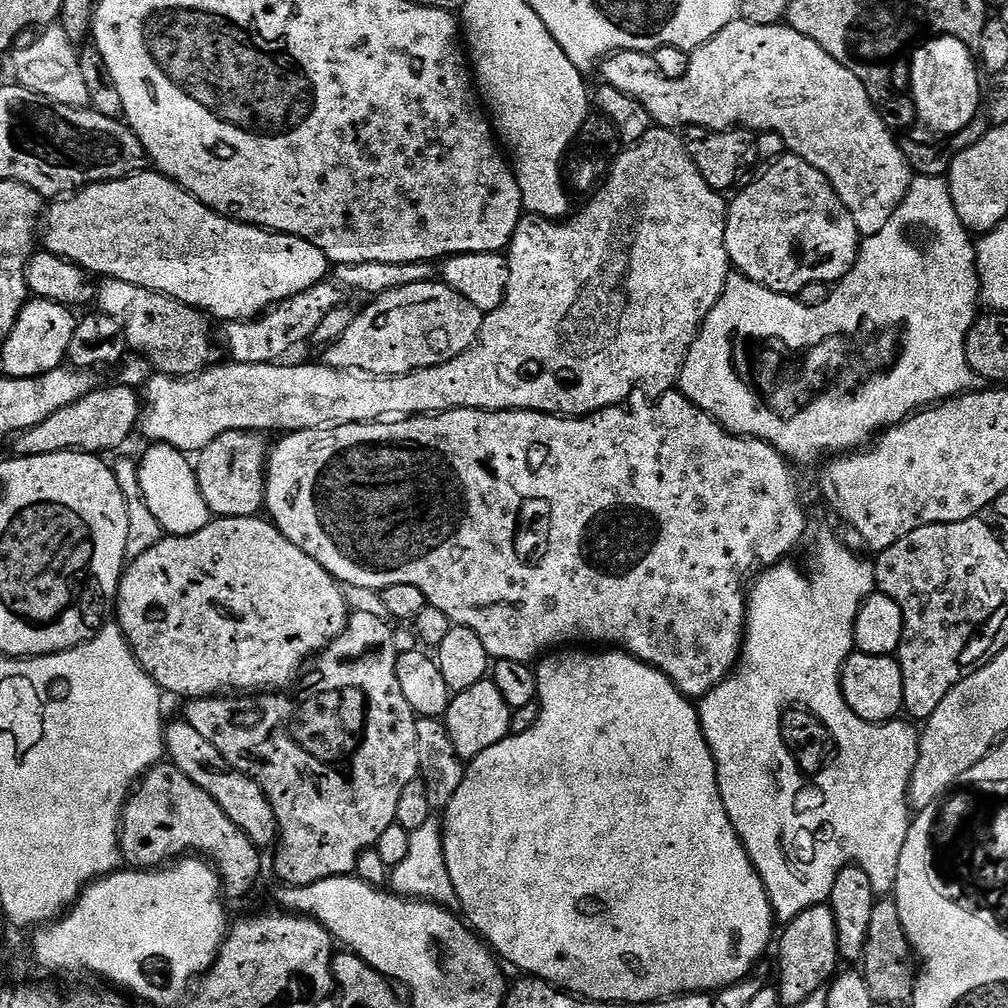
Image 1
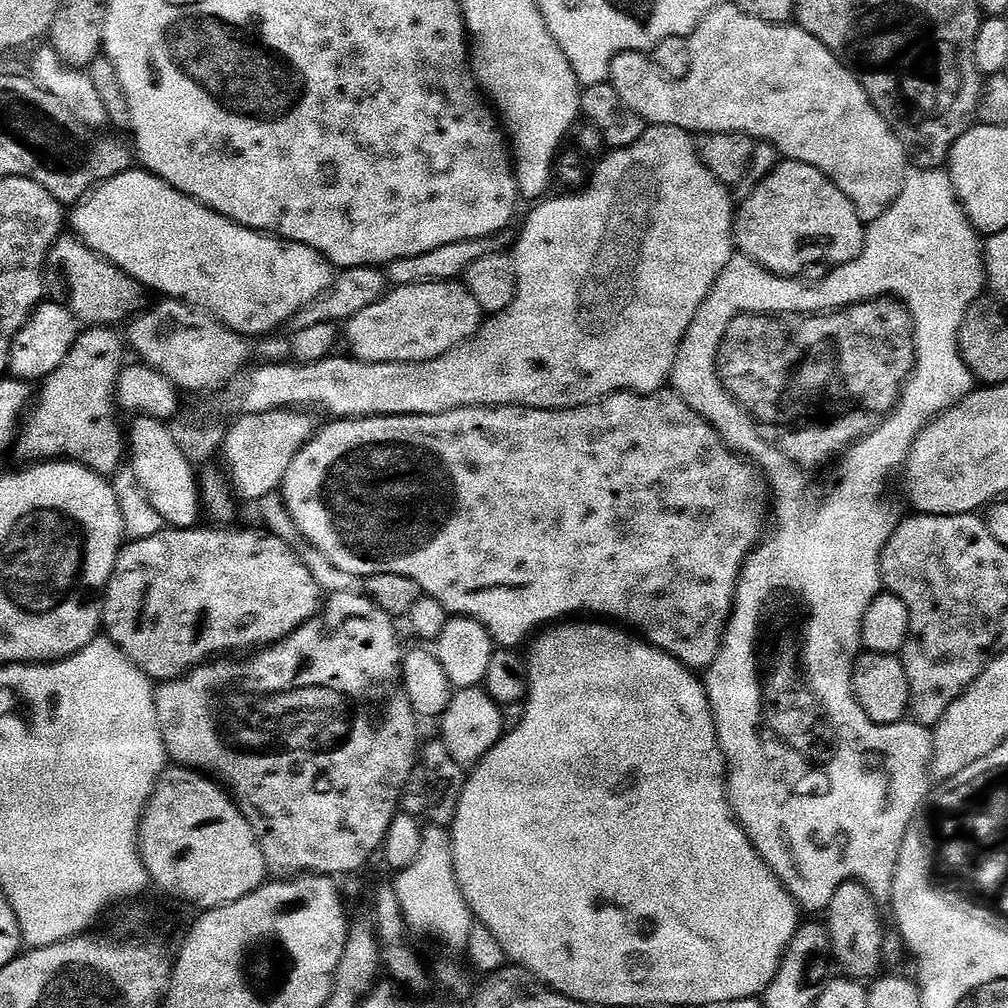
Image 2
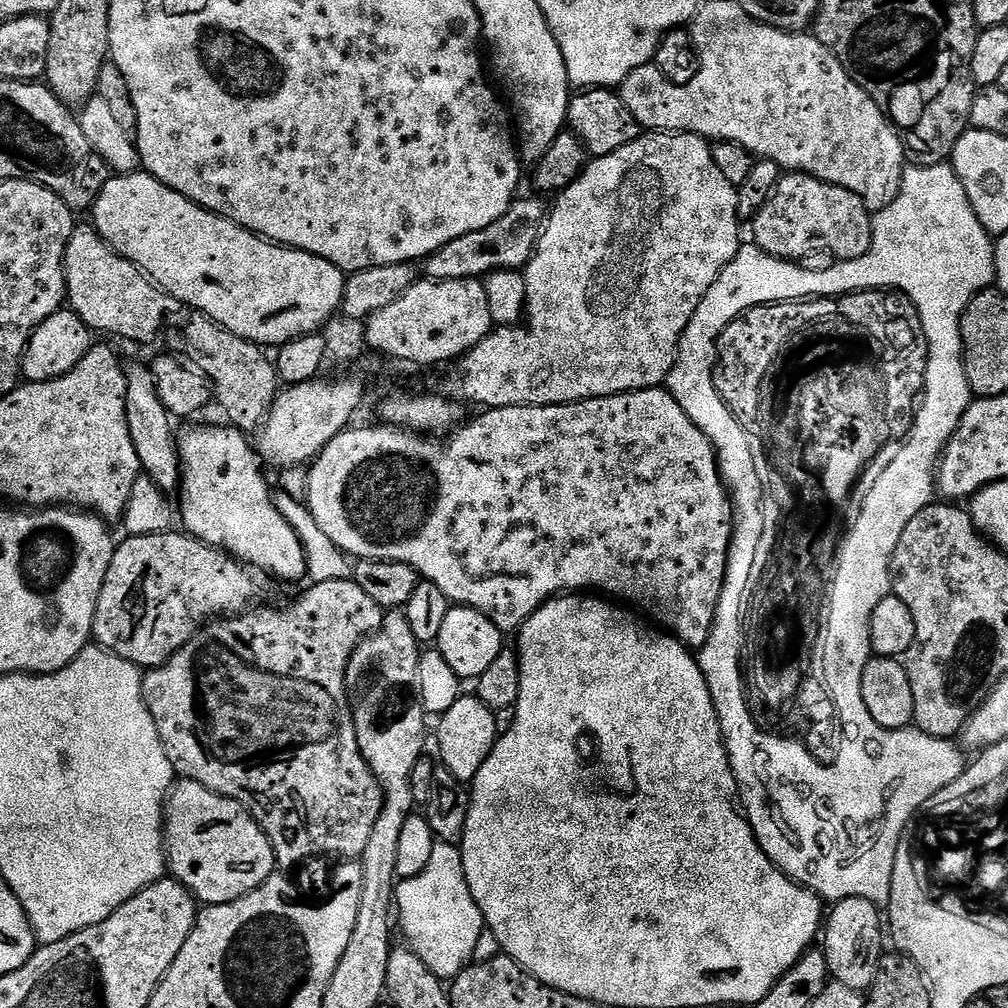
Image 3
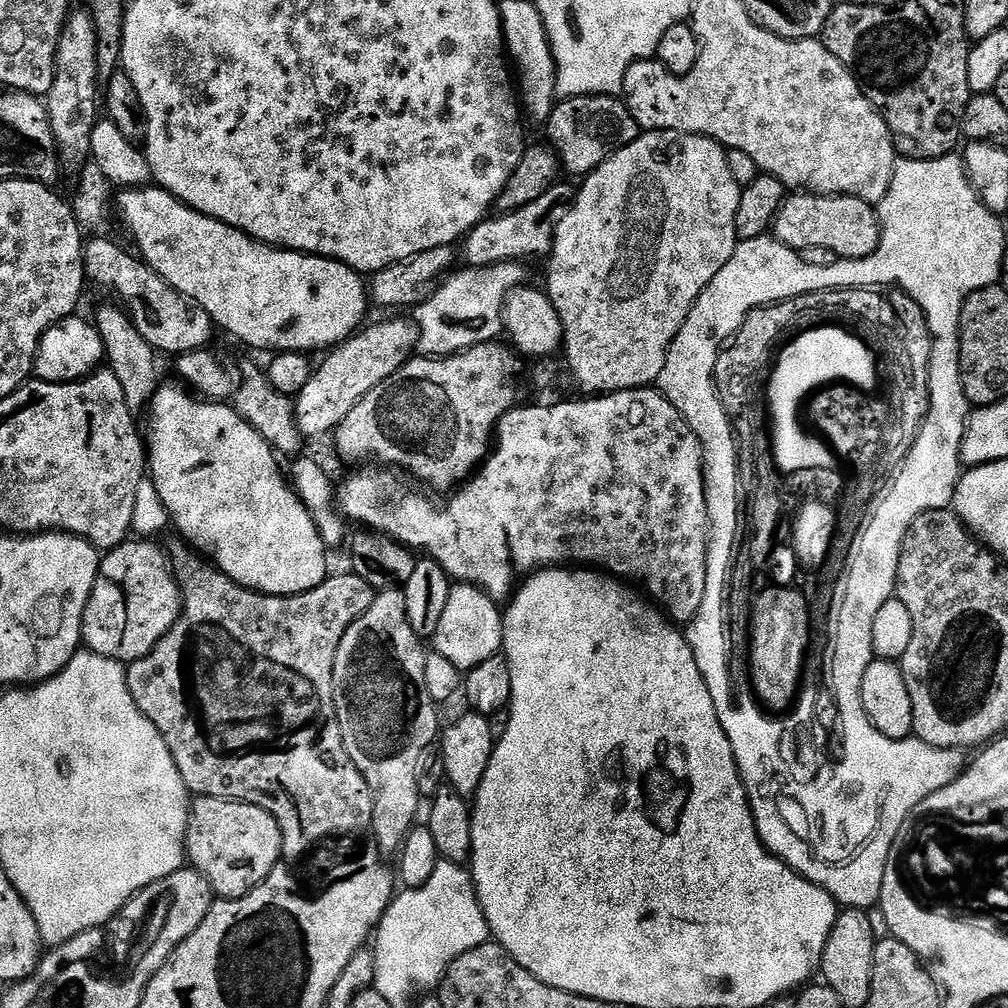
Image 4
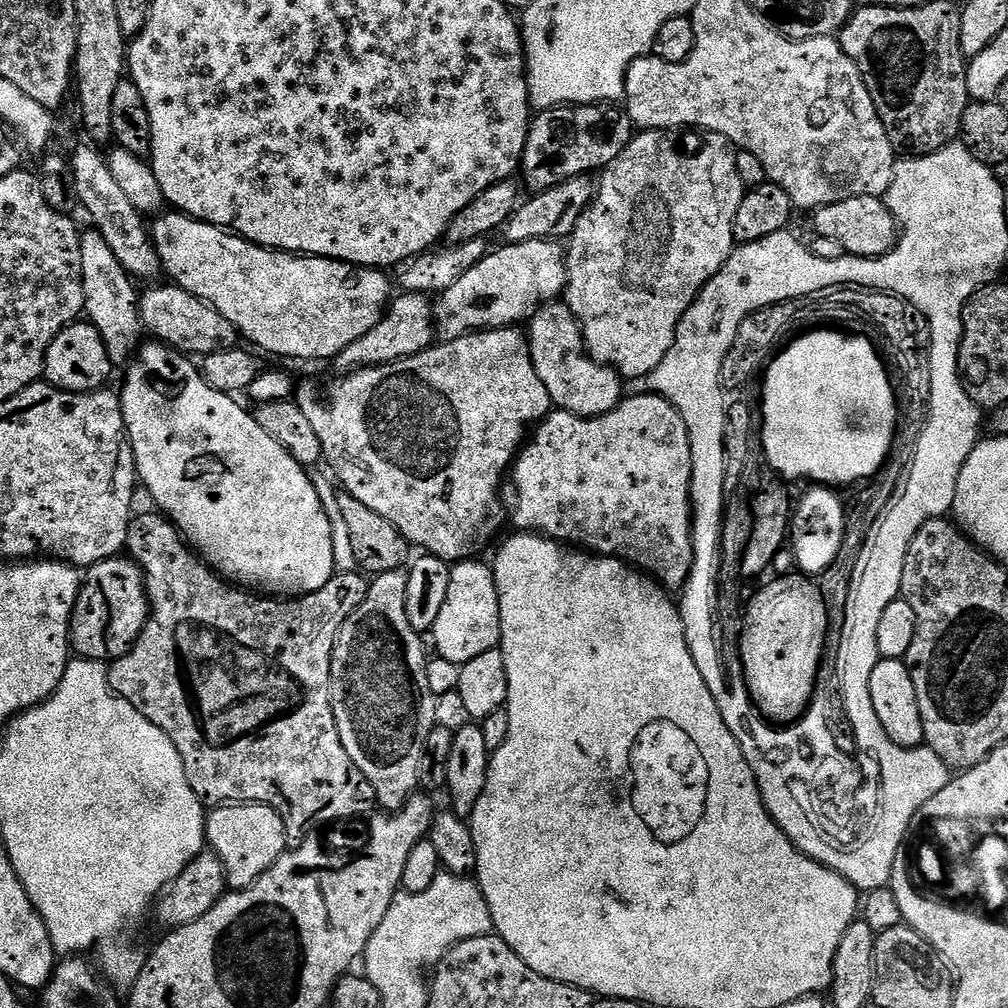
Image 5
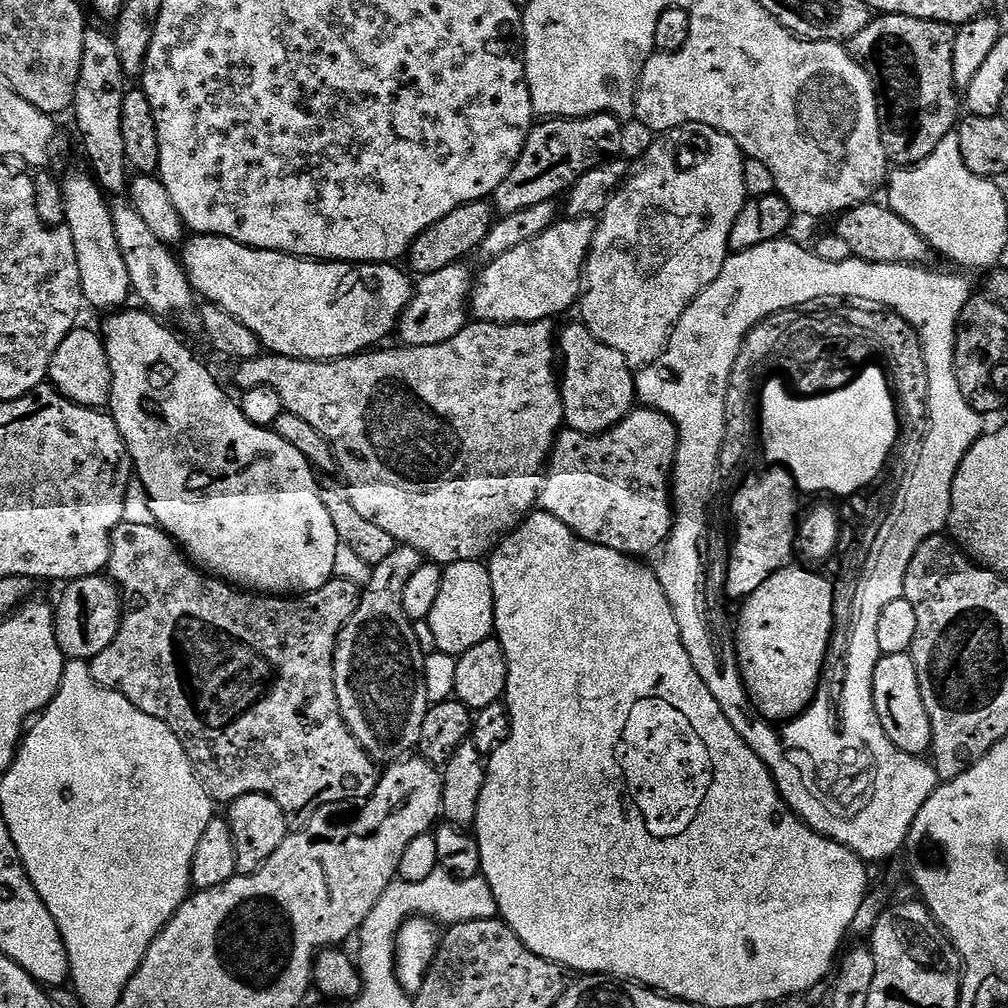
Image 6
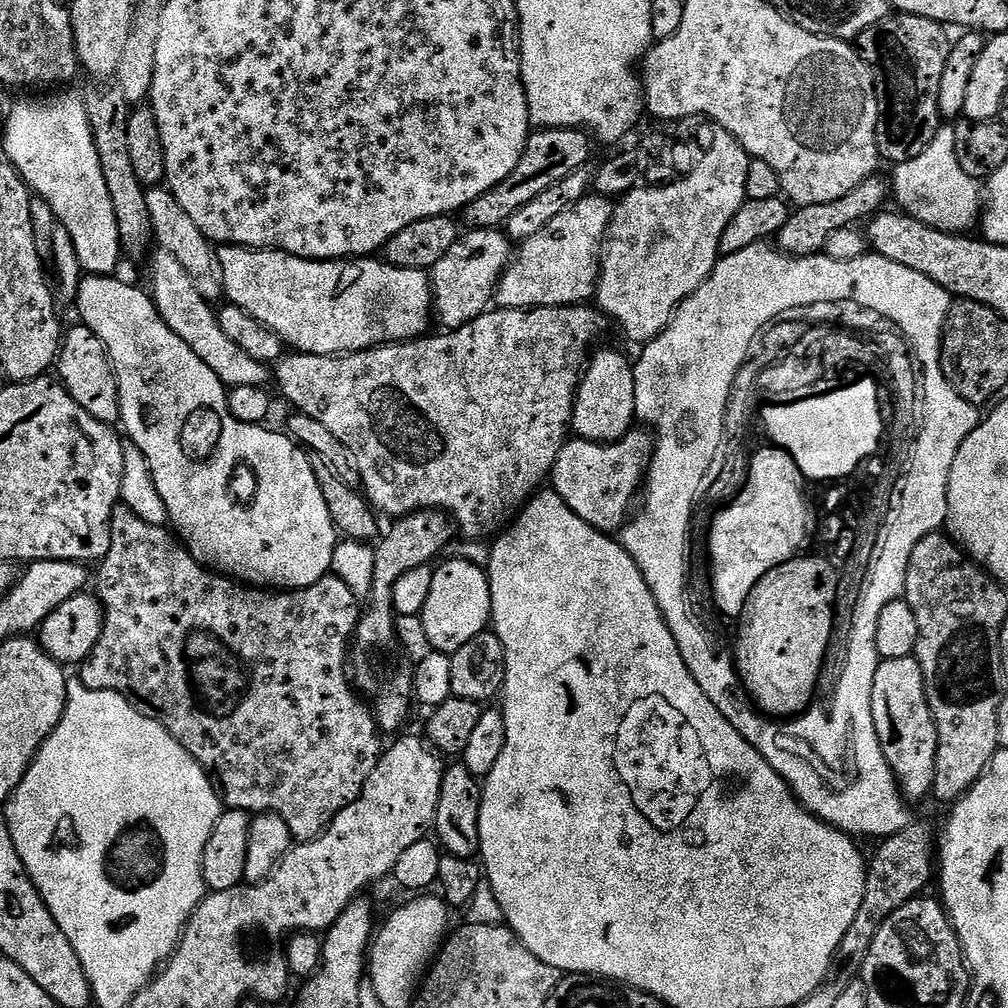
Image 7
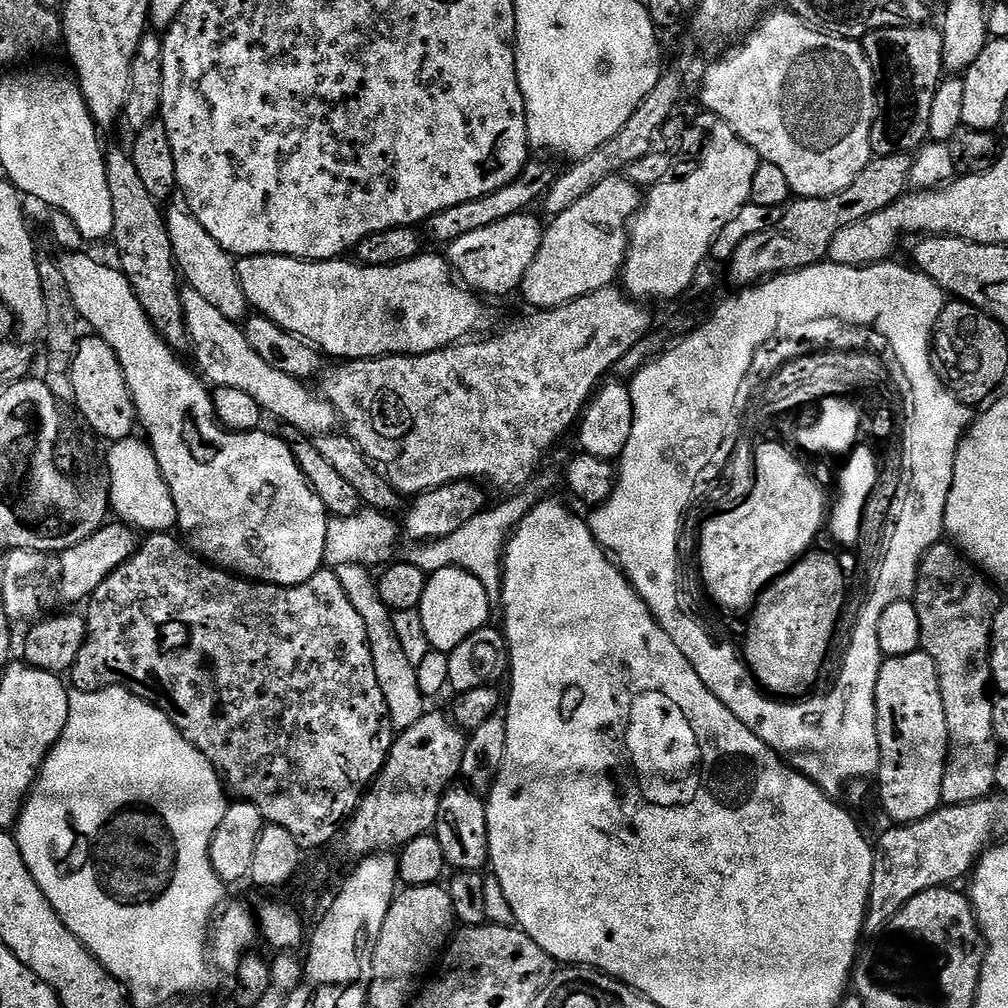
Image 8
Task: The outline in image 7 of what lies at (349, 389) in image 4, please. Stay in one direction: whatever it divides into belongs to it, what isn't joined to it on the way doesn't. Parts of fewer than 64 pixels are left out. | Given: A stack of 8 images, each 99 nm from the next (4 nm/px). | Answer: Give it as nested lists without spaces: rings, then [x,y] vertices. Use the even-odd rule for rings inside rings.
[[[473,228],[446,250],[446,258],[430,270],[434,316],[440,319],[441,329],[451,330],[466,326],[474,318],[489,311],[496,299],[500,278],[514,259],[514,244],[507,231],[499,228]]]

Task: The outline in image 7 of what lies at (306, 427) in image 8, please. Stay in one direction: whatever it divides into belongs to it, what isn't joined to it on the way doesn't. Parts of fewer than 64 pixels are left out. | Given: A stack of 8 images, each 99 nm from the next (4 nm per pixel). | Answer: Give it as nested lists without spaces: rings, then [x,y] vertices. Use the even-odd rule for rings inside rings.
[[[163,250],[153,251],[151,260],[150,295],[166,326],[170,326],[170,330],[174,330],[174,334],[178,334],[178,338],[182,338],[182,342],[186,342],[186,346],[190,346],[190,350],[194,350],[194,354],[198,354],[198,358],[202,358],[202,362],[206,362],[206,366],[210,366],[210,370],[214,370],[214,374],[218,374],[218,378],[229,389],[238,386],[267,385],[270,380],[269,369],[259,360],[250,358],[250,354],[242,350],[238,342],[232,342],[226,336],[226,330],[222,330],[220,325],[217,309],[209,300],[202,298],[202,294],[198,294],[190,274],[186,274],[186,266],[178,263],[178,258],[174,258],[174,254]]]

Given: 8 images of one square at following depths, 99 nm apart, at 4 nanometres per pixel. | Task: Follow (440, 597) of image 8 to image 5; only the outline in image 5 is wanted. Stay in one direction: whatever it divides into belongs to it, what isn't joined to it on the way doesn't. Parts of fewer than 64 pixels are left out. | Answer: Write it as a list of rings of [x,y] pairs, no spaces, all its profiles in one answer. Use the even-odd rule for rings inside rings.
[[[469,558],[451,565],[450,586],[446,590],[446,602],[438,613],[438,622],[434,622],[430,640],[436,643],[439,659],[448,660],[452,664],[465,664],[470,658],[478,658],[478,654],[486,654],[486,650],[497,647],[500,642],[500,599],[496,589],[496,577],[493,569],[479,564],[476,558]]]

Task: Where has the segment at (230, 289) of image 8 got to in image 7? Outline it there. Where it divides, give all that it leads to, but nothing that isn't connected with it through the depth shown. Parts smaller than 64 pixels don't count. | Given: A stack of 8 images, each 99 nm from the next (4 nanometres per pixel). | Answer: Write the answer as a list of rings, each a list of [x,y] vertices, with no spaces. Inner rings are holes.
[[[157,186],[147,189],[146,206],[150,210],[150,222],[155,243],[163,251],[174,254],[174,258],[178,258],[178,263],[186,266],[186,274],[190,274],[190,278],[194,282],[198,294],[202,294],[202,298],[206,298],[209,302],[221,299],[224,296],[224,275],[220,265],[220,253],[212,241],[207,240],[202,234],[202,230],[198,230],[198,226],[194,226],[190,214],[186,214],[186,210],[182,210],[182,206],[178,206],[178,198],[174,198],[174,194],[169,192],[167,187]]]

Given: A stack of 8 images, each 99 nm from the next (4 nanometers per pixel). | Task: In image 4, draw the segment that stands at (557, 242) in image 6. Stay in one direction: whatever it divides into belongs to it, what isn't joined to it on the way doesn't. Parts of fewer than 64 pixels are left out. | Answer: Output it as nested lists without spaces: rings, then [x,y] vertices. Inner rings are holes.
[[[520,262],[495,264],[485,268],[464,266],[457,276],[449,275],[439,285],[441,288],[438,290],[436,288],[429,299],[419,305],[416,313],[420,313],[414,316],[415,323],[418,325],[419,351],[428,358],[443,358],[453,356],[455,352],[465,352],[467,348],[473,348],[479,344],[493,343],[499,337],[496,335],[504,332],[504,303],[508,294],[525,283],[524,268],[525,265]]]

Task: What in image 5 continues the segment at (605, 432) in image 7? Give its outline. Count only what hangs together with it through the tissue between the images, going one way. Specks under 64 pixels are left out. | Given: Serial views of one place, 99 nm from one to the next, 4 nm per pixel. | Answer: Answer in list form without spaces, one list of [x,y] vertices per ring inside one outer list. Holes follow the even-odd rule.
[[[567,303],[541,304],[527,321],[526,335],[534,370],[538,378],[542,378],[542,386],[546,386],[553,405],[559,411],[585,418],[604,416],[614,411],[625,399],[625,381],[616,369],[600,364],[588,355],[580,322],[568,309]]]

